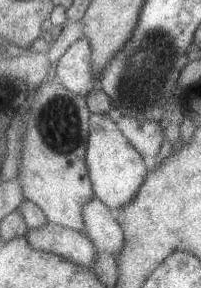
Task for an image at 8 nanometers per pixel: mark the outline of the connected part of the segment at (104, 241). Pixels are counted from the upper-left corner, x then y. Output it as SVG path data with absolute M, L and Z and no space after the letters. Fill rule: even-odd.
M92 196L82 208L85 234L98 251L113 255L124 246L124 233L115 216L115 212L96 196Z

